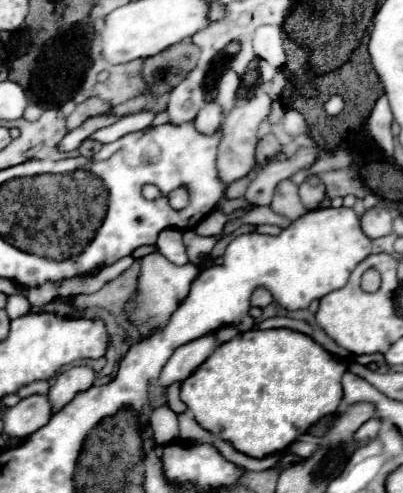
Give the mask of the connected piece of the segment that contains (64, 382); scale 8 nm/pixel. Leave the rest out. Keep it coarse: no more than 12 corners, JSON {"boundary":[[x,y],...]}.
{"boundary":[[86,365],[60,373],[48,391],[60,411],[78,391],[92,387],[96,373]]}

